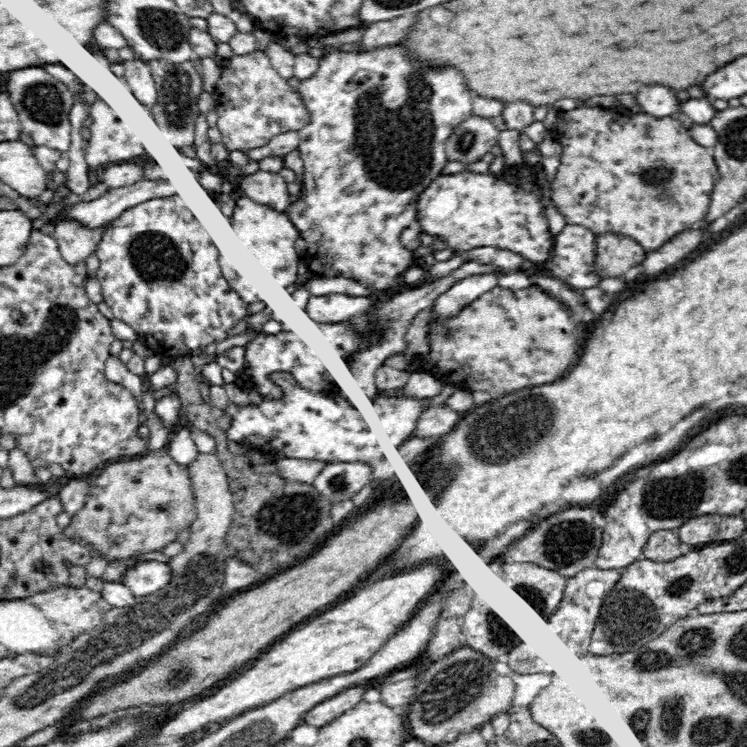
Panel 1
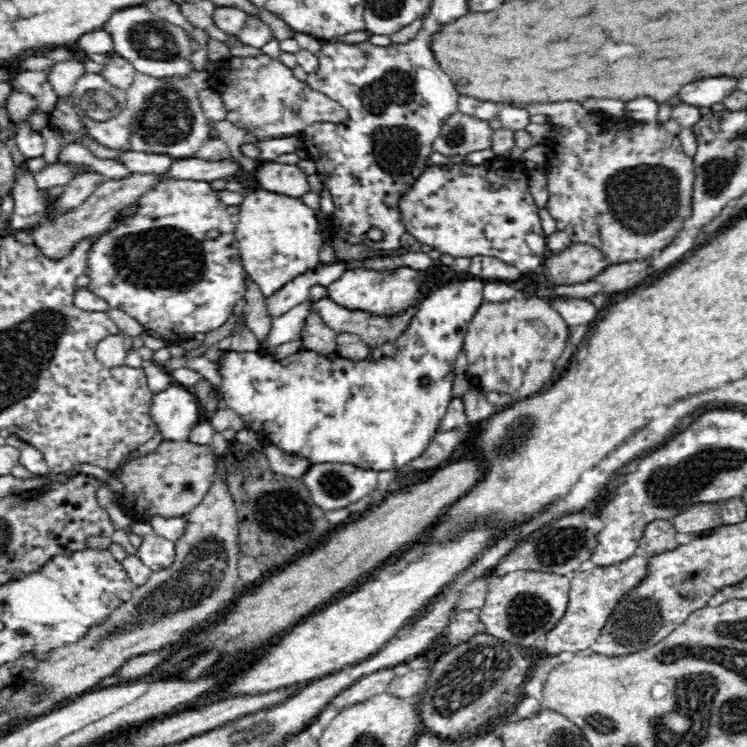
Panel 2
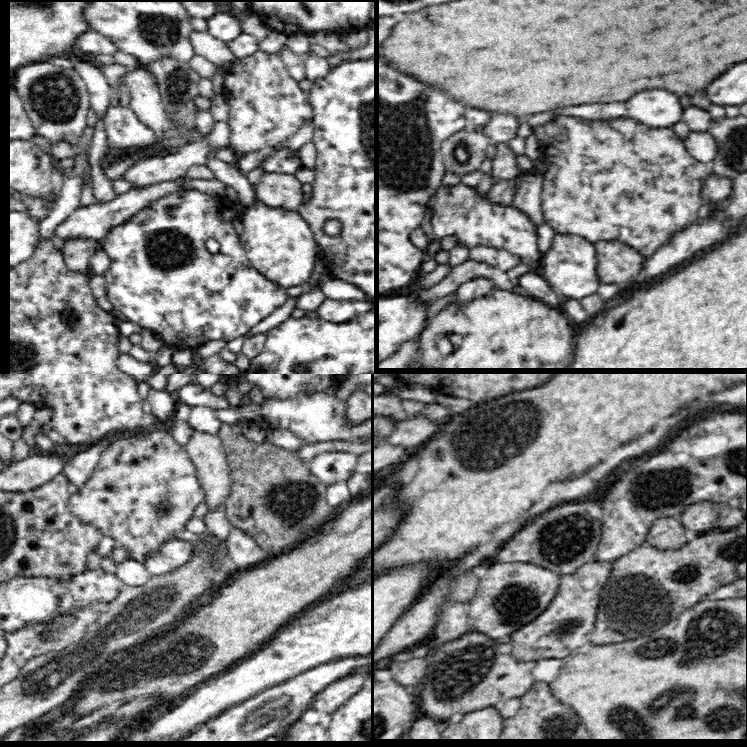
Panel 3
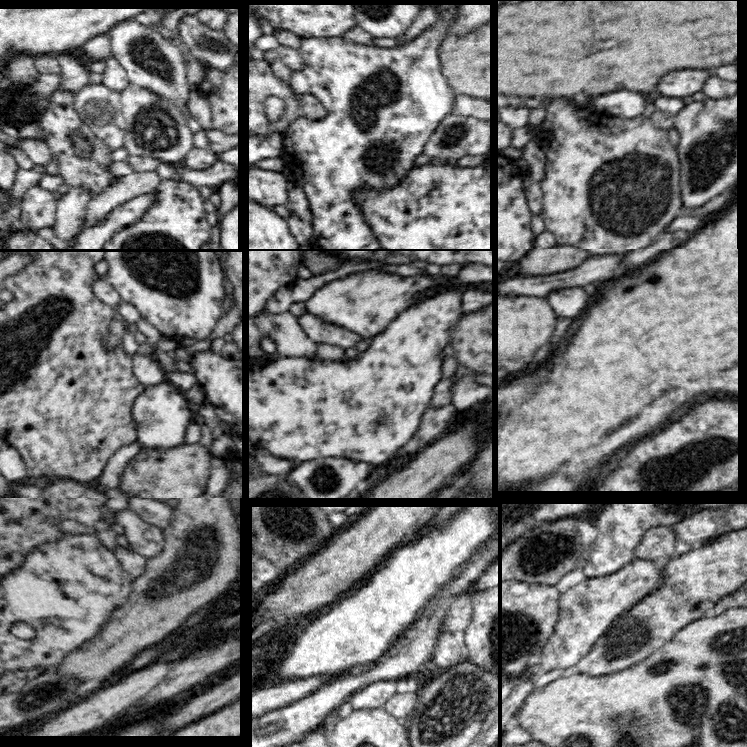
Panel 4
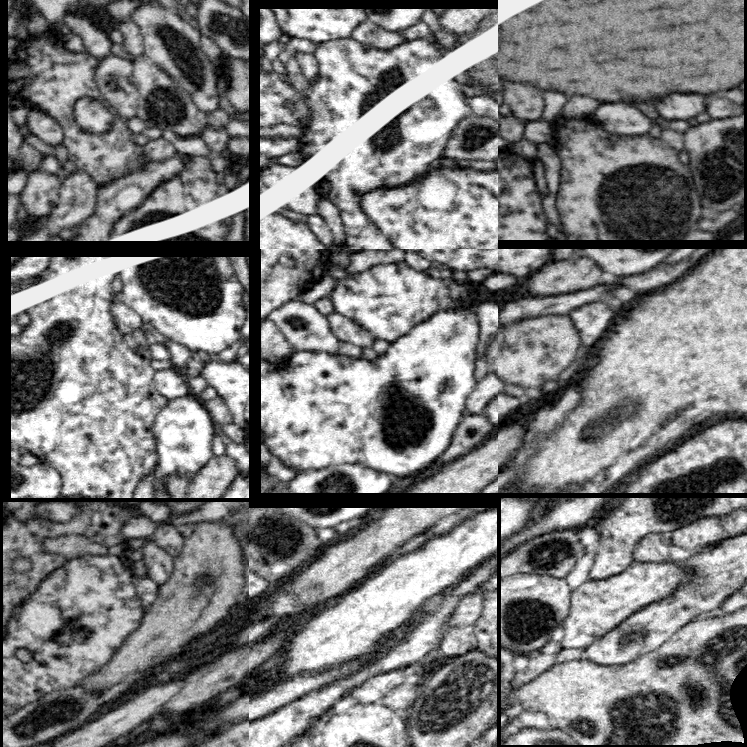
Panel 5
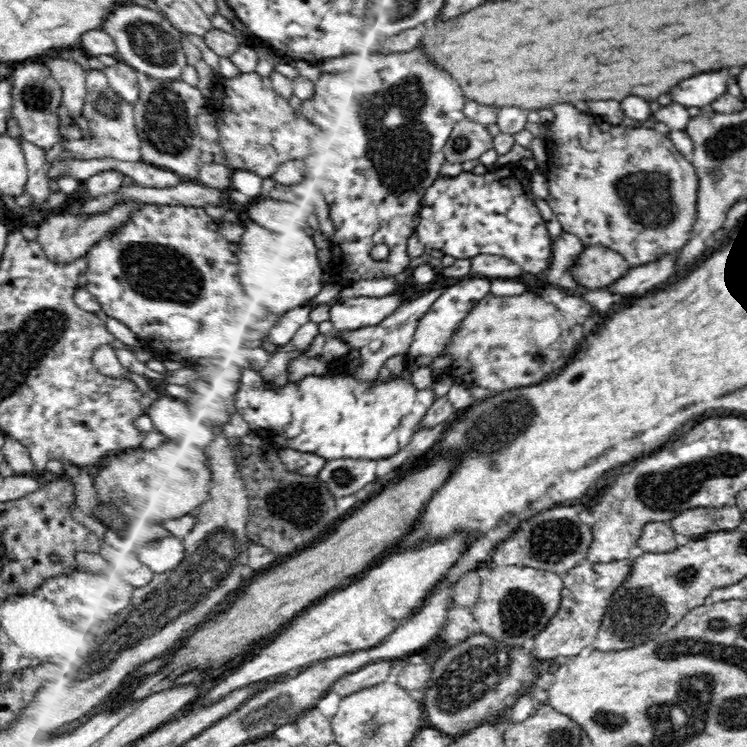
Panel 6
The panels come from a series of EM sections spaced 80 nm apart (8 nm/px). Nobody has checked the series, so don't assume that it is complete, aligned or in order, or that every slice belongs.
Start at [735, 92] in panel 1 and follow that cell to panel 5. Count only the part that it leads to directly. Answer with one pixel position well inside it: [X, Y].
[677, 107]

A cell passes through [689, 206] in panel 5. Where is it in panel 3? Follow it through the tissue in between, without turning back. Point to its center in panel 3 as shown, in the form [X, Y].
[617, 180]

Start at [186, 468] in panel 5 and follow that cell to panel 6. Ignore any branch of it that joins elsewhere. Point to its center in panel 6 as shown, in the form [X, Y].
[170, 415]

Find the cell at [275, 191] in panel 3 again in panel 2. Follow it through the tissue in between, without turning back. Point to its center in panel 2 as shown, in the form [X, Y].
[289, 180]

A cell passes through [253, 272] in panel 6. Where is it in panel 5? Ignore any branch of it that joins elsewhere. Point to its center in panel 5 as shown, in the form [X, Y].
[276, 244]

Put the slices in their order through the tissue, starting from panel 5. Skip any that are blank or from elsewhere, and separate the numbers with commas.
5, 4, 2, 6, 1, 3

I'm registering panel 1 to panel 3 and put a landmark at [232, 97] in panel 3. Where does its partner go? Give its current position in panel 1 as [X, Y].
[225, 96]

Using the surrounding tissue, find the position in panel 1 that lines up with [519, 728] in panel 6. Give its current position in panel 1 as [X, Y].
[499, 740]

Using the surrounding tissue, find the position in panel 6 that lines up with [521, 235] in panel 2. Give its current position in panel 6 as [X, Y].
[526, 236]

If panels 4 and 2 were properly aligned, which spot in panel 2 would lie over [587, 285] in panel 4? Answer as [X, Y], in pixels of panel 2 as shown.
[600, 295]

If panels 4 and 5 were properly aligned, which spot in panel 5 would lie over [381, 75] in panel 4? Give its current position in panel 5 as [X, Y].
[392, 68]

